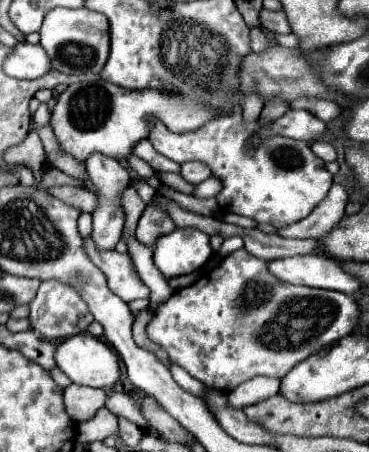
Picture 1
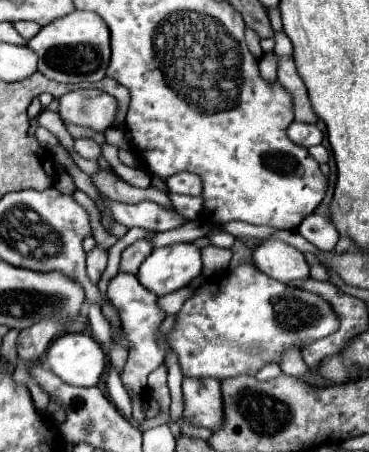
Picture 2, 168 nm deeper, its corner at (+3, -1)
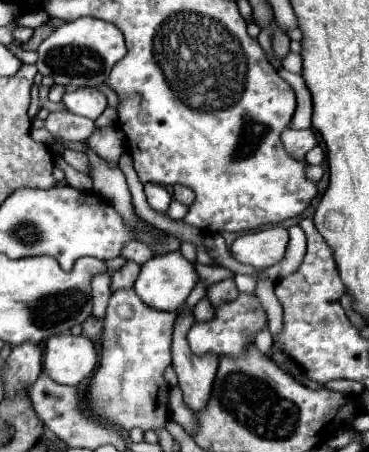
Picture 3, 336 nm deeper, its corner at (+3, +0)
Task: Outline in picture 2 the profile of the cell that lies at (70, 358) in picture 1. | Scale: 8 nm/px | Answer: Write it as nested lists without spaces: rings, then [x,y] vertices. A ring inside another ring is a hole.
[[[65,333],[49,345],[45,363],[65,383],[93,387],[105,369],[105,353],[89,333]]]

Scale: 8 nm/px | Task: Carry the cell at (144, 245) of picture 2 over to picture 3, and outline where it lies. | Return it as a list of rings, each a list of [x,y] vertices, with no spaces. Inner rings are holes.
[[[127,262],[121,270],[113,272],[113,276],[111,276],[111,292],[133,288],[137,276],[139,276],[139,266],[135,262]]]

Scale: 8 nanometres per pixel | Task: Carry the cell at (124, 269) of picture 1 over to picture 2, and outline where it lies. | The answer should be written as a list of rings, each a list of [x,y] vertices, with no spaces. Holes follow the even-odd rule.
[[[119,271],[109,281],[107,299],[117,309],[119,317],[121,317],[121,323],[123,323],[123,331],[125,331],[127,339],[133,343],[133,351],[129,353],[129,359],[127,359],[127,363],[123,367],[121,381],[139,399],[143,399],[145,393],[147,393],[147,375],[151,371],[155,371],[159,365],[163,365],[163,351],[155,343],[155,331],[157,331],[157,325],[163,323],[165,313],[155,303],[157,301],[157,295],[153,295],[153,291],[141,287],[141,283],[139,283],[139,279],[135,275],[129,275],[129,273],[123,273],[123,271]]]

